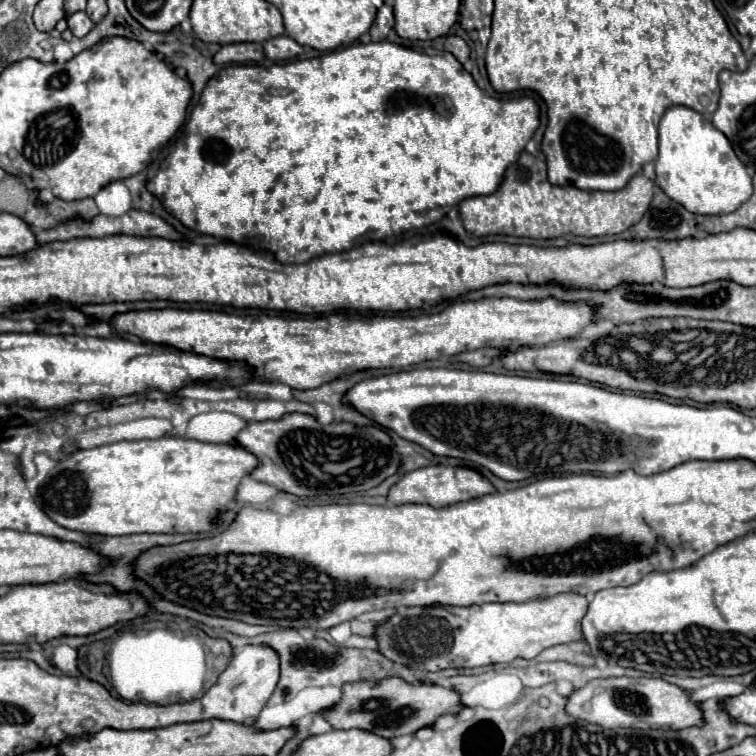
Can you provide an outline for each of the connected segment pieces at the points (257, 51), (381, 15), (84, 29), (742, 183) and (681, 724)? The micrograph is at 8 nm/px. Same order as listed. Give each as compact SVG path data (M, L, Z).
M226 44L214 54L214 64L244 64L244 62L260 62L264 58L262 44Z
M384 4L378 14L376 14L376 20L370 28L370 36L372 36L372 42L380 42L380 40L386 40L388 32L394 28L394 10L390 4Z
M86 12L70 14L66 20L68 20L68 28L70 28L70 32L72 32L76 38L84 38L84 36L94 28L94 24L92 24L92 20L88 18Z
M686 106L668 108L658 126L658 144L656 184L688 212L700 216L730 214L752 196L753 171L738 160L726 136L696 110Z
M604 678L592 680L584 688L568 696L566 712L580 720L600 724L602 728L658 728L658 730L684 730L690 726L704 726L700 704L690 694L662 678Z

